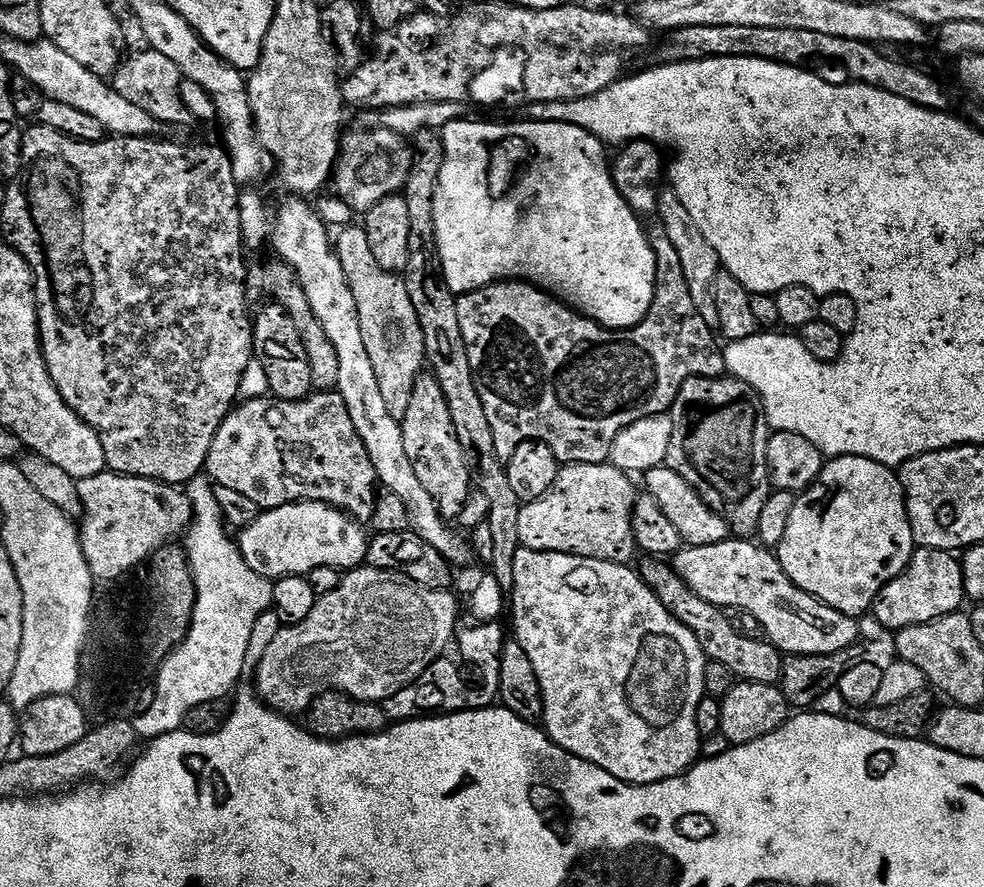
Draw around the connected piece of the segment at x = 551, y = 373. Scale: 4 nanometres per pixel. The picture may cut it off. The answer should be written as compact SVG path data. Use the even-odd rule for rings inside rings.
M656 230L656 233L653 231L650 239L656 255L656 297L644 321L635 324L633 328L623 330L604 328L589 320L587 316L581 316L576 309L568 307L556 297L548 295L543 288L537 288L534 284L517 279L487 284L485 288L463 293L459 297L457 302L459 325L462 326L466 350L469 351L470 366L473 367L473 374L476 376L478 397L482 400L482 406L486 406L486 418L490 422L490 430L494 430L494 446L498 449L498 458L507 462L514 454L514 450L522 446L522 442L537 440L550 446L550 450L554 450L554 458L558 458L561 465L603 464L608 460L610 450L614 446L614 438L618 438L618 434L622 434L626 426L634 426L634 422L642 418L665 415L691 376L720 378L725 375L724 354L721 345L716 345L717 333L706 322L706 318L698 314L698 306L694 306L694 298L690 298L690 286L682 274L682 262L678 258L678 250L674 250L674 242L670 242L670 238L660 230Z

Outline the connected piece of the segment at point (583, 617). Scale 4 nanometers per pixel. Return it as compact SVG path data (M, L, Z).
M521 547L514 558L514 590L510 595L510 616L512 624L516 627L514 638L526 650L530 663L534 665L534 674L538 674L538 682L542 686L544 699L543 731L547 732L557 746L606 770L606 774L614 774L627 784L657 784L687 772L693 764L697 763L702 752L702 737L698 730L696 715L698 706L704 695L704 665L706 657L698 638L694 638L692 631L678 618L670 614L666 606L650 590L639 571L633 570L628 564L615 564L609 560L595 560L571 556L561 552L535 552L529 548Z

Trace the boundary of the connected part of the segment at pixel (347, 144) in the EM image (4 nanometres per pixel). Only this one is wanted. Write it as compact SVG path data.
M390 129L345 131L340 141L340 155L334 169L335 195L357 213L367 213L368 209L382 202L384 198L405 191L411 176L413 155L413 145Z

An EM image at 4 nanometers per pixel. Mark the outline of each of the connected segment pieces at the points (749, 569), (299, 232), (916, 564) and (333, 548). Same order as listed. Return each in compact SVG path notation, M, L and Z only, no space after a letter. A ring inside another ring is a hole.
M729 538L714 546L701 548L681 547L674 557L676 573L698 594L698 598L706 598L714 607L721 610L749 612L762 622L764 635L781 653L789 656L809 656L810 654L834 654L853 647L860 636L860 628L855 619L830 606L821 600L814 599L806 590L802 590L782 570L779 559L769 549L748 538Z
M288 198L276 216L276 232L274 228L274 244L281 261L296 273L310 310L326 330L330 342L334 342L334 350L338 353L338 386L342 402L346 402L346 410L350 410L350 419L354 421L354 430L358 430L358 438L362 438L362 446L370 454L370 462L374 462L376 479L387 491L398 494L410 514L411 531L420 536L438 554L447 558L449 564L459 566L474 560L474 553L455 527L441 516L434 498L426 491L426 486L418 482L418 474L414 474L414 466L410 454L406 454L406 442L402 442L400 421L390 414L386 401L382 399L382 390L378 386L378 374L374 374L374 366L370 363L370 354L366 350L366 341L362 338L362 326L358 322L358 302L354 302L354 290L350 290L350 282L346 270L342 270L342 262L334 247L330 228L319 216L317 209L307 199Z
M917 547L902 574L882 586L870 612L871 615L876 615L876 620L882 627L889 628L889 633L895 634L903 628L922 626L926 622L934 622L959 612L965 607L963 604L966 604L966 597L959 559L946 550Z
M301 502L261 511L260 517L251 526L239 533L238 543L246 566L275 582L284 576L307 576L310 570L318 570L318 566L334 566L341 570L361 567L368 559L370 536L360 528L363 527L339 508L331 508L329 504Z

